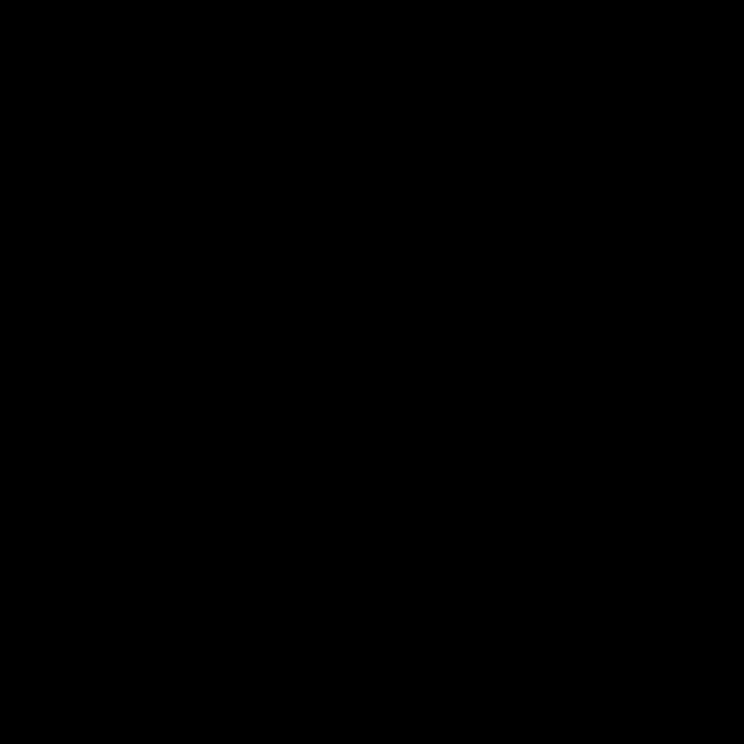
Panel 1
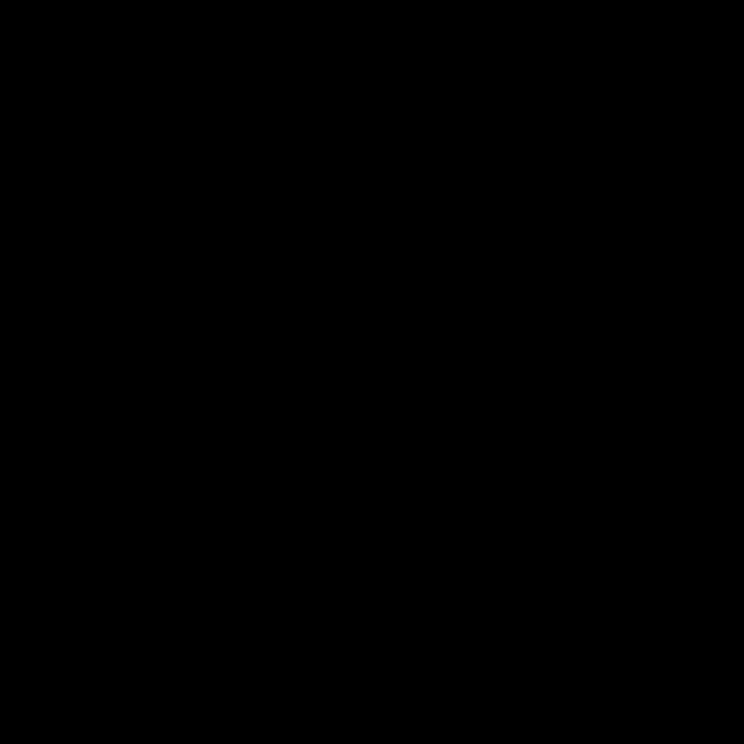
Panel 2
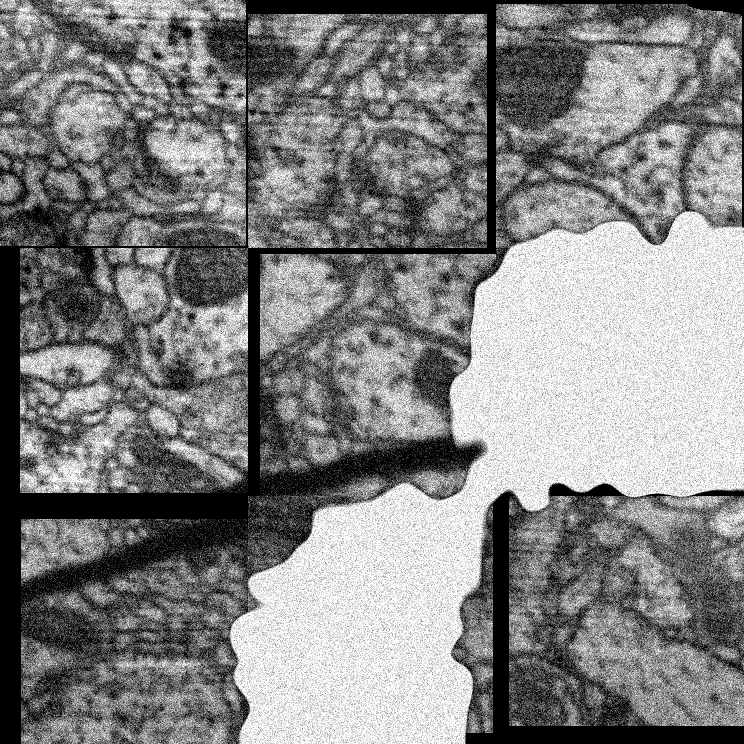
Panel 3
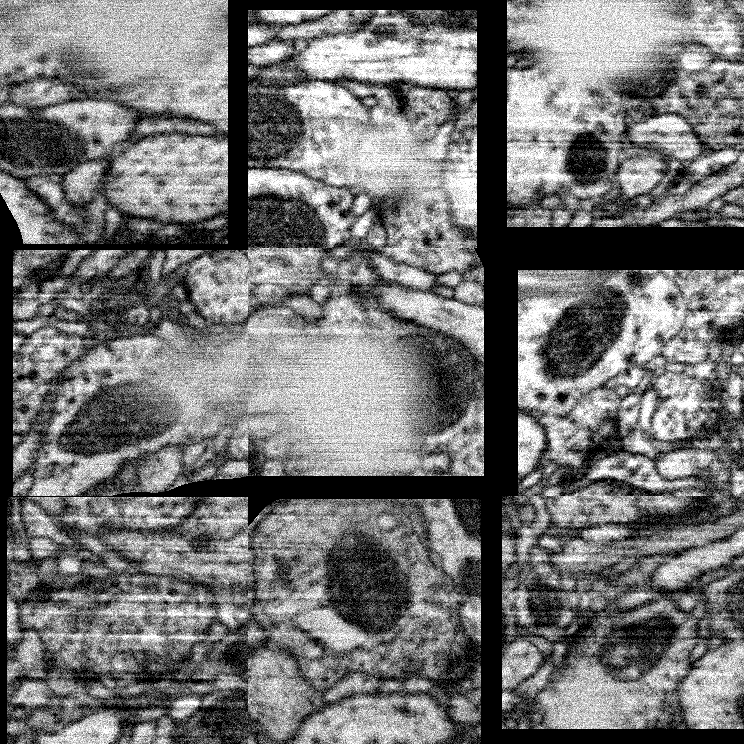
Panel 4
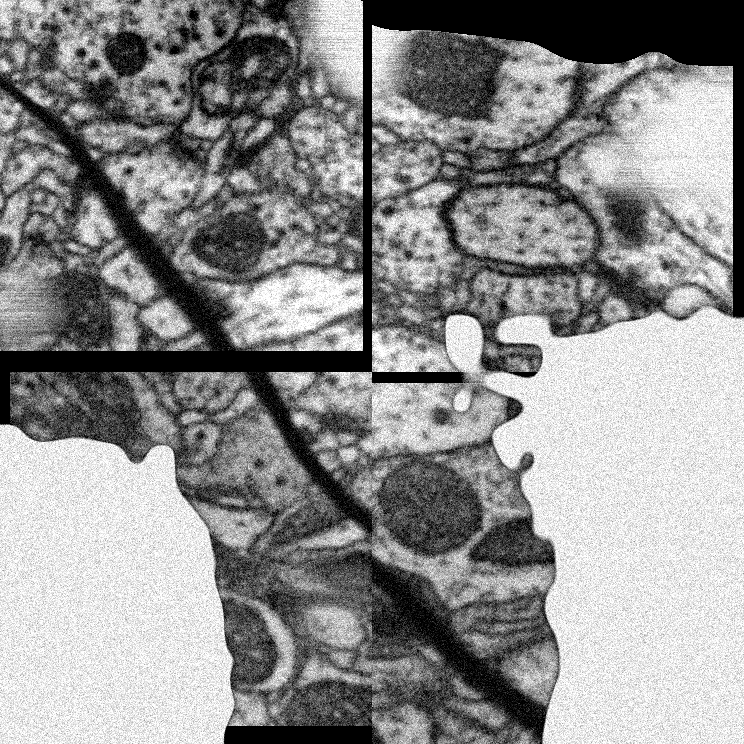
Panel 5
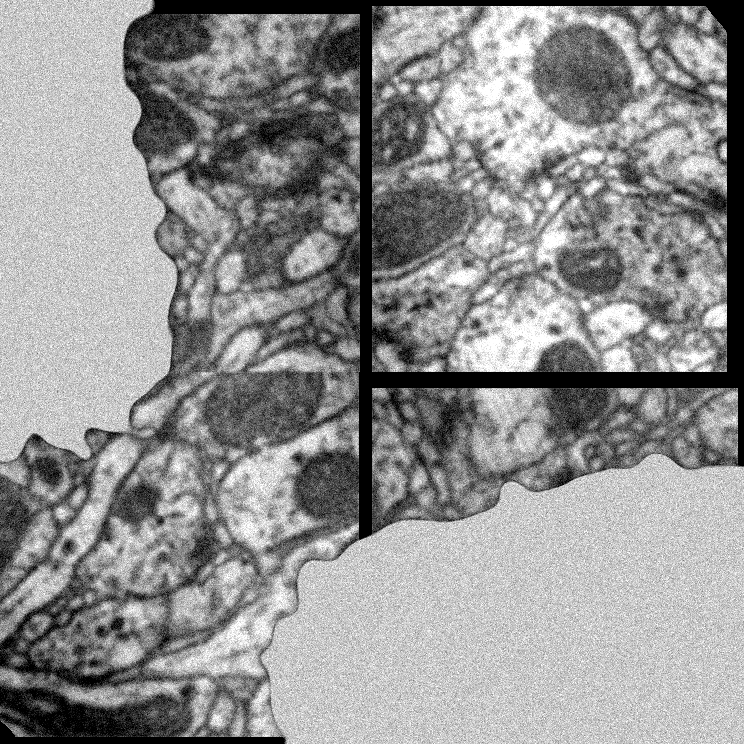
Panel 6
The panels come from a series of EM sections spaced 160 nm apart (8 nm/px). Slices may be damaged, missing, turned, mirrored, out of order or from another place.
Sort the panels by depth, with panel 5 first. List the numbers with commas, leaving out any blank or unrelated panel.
5, 3, 6, 4

